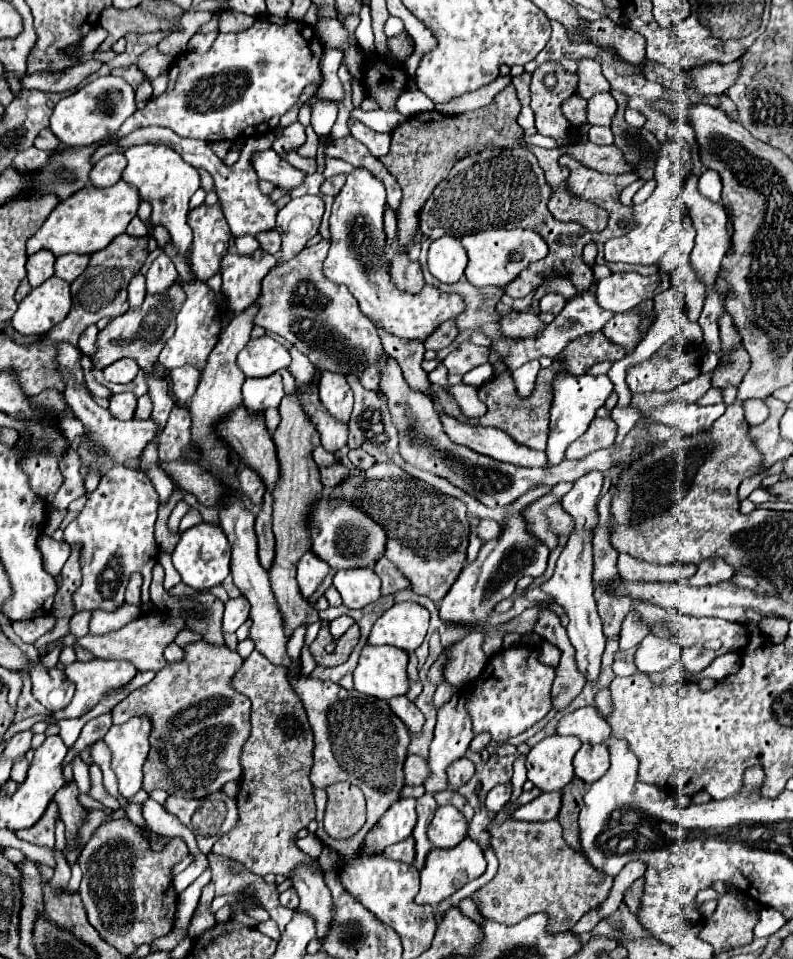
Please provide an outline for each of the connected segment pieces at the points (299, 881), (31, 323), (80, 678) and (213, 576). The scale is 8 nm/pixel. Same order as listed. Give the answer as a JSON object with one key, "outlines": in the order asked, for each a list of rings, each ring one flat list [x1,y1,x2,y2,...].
{"outlines":[[[299,866,295,868,291,880,301,898,297,910,315,920,317,940,323,940,333,922,333,898,323,882,321,872,313,870,313,866]],[[53,276,31,290,11,318,13,330,21,336,43,336,57,326,71,310,69,282]],[[91,660,91,662,73,662,65,668,65,674,75,682,77,692,71,704,53,716,61,718,79,718,89,712,109,690,117,690,127,684,136,675,136,668,128,661,109,662,109,660]],[[201,522,183,532,179,544,173,550,175,570,181,574,183,582,195,590,209,590,213,586,219,586,229,576,229,558,231,546,227,542,227,536,223,534,221,526,209,522]]]}

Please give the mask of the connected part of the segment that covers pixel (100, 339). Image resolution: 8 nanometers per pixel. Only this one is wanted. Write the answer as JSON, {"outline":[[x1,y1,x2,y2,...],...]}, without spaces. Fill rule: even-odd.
{"outline":[[177,280,165,294,147,294,143,304,127,310,119,318,111,320,105,330,97,336,97,354,95,354,95,368,105,368,121,358,133,358,141,366,143,372,149,372,153,364,157,364,157,356,163,350,165,342,175,332,175,316,185,302,185,292,181,292,181,282]]}

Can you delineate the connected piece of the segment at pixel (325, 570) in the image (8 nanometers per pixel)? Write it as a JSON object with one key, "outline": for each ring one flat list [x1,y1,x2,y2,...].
{"outline":[[307,552,297,566,297,582,301,596,309,600,327,574,329,574,329,566,323,560,319,560,313,552]]}

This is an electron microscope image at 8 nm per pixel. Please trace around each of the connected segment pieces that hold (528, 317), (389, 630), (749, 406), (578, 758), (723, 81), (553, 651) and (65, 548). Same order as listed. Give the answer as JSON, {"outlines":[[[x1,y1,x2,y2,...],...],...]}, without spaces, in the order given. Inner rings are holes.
{"outlines":[[[511,314,501,318,503,336,511,338,539,338,545,324,535,314]],[[399,602,375,622,367,638,369,644,389,644,405,652,417,650,429,628,429,612,415,602]],[[747,400,743,408,745,408,745,418,749,424,761,424,763,420,769,418,769,408,763,400]],[[583,744,573,758,575,776,593,784,609,770,609,750,605,744]],[[741,60,731,64,705,64,691,70,693,86,701,94,723,94,737,80,737,72,741,72]],[[544,641,540,644,538,650,539,661,549,666,557,666,561,657,561,652,556,646]],[[43,534,39,538,39,548,43,552,43,558,45,558,45,564,47,564,47,572,53,574,53,576,59,574,63,564,69,558,69,552,71,552,69,544,67,542,57,542,57,540,49,538,47,534]]]}

